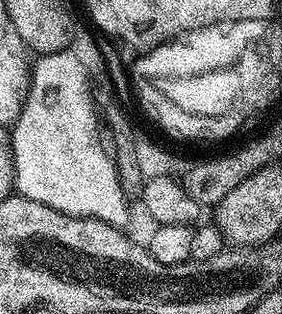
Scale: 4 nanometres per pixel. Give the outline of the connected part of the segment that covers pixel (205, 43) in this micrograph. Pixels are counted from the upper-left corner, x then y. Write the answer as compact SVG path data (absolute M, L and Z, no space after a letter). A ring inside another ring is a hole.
M229 21L228 23L214 23L196 31L187 31L184 35L177 35L168 39L166 43L159 43L135 59L139 64L139 71L147 71L147 75L188 75L191 71L211 71L211 67L223 67L223 63L231 63L243 47L247 47L247 39L255 39L263 27L259 21Z

